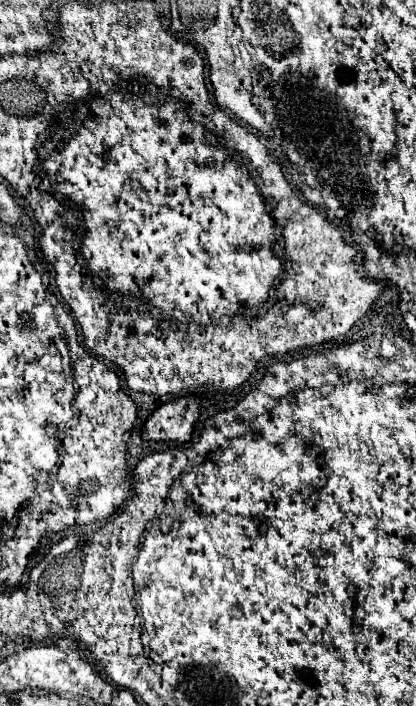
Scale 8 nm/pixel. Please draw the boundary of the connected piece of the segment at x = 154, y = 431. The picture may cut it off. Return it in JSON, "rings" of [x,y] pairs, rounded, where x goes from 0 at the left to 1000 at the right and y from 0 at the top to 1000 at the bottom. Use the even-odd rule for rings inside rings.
{"rings":[[[428,564],[385,575],[341,603],[341,623],[452,626],[481,586],[481,564]]]}

